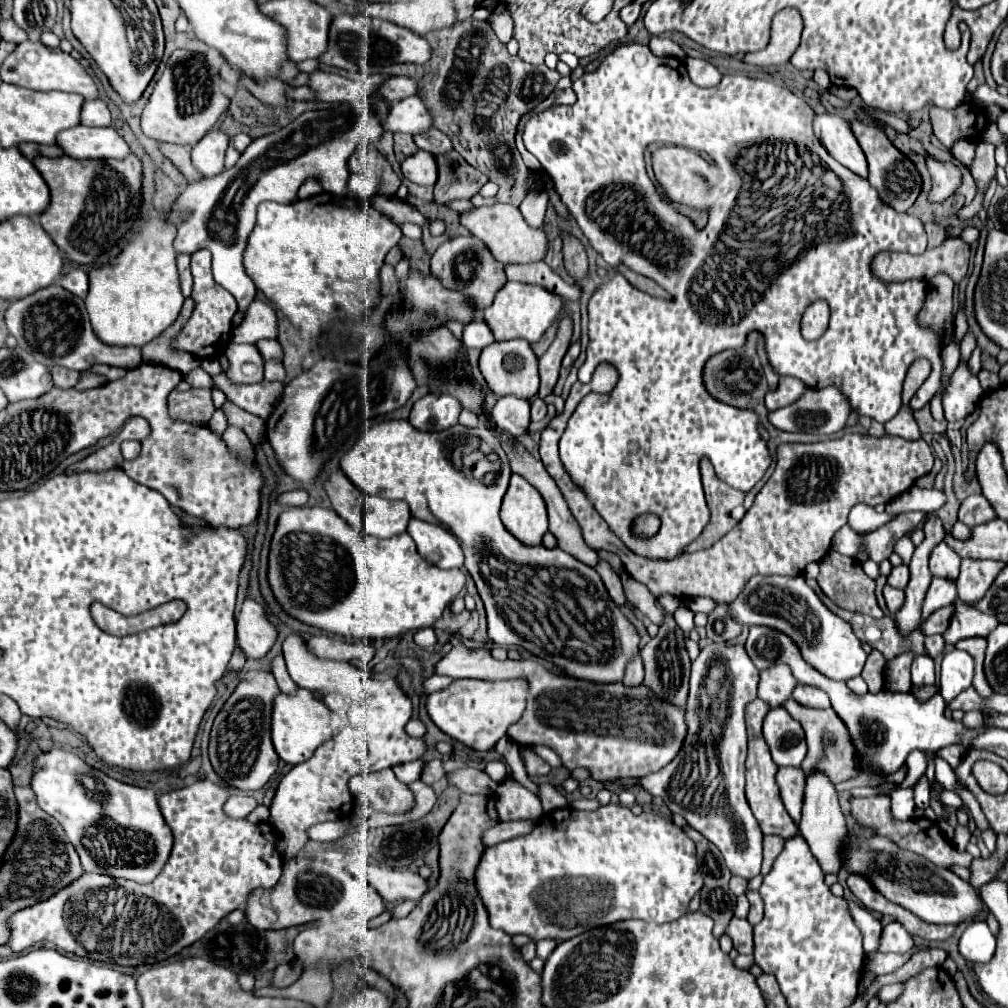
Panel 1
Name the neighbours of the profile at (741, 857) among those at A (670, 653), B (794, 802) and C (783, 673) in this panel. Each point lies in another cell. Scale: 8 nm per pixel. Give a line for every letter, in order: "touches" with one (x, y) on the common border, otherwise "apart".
A: touches (688, 683)
B: apart
C: touches (758, 683)

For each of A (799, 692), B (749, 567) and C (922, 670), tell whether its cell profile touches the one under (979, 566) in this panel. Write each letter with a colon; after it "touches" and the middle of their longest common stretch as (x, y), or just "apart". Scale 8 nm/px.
A: apart
B: apart
C: apart

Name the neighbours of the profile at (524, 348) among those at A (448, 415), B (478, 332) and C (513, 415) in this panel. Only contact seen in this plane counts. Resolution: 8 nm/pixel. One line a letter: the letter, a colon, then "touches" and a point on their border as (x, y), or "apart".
A: apart
B: touches (487, 345)
C: touches (514, 395)

